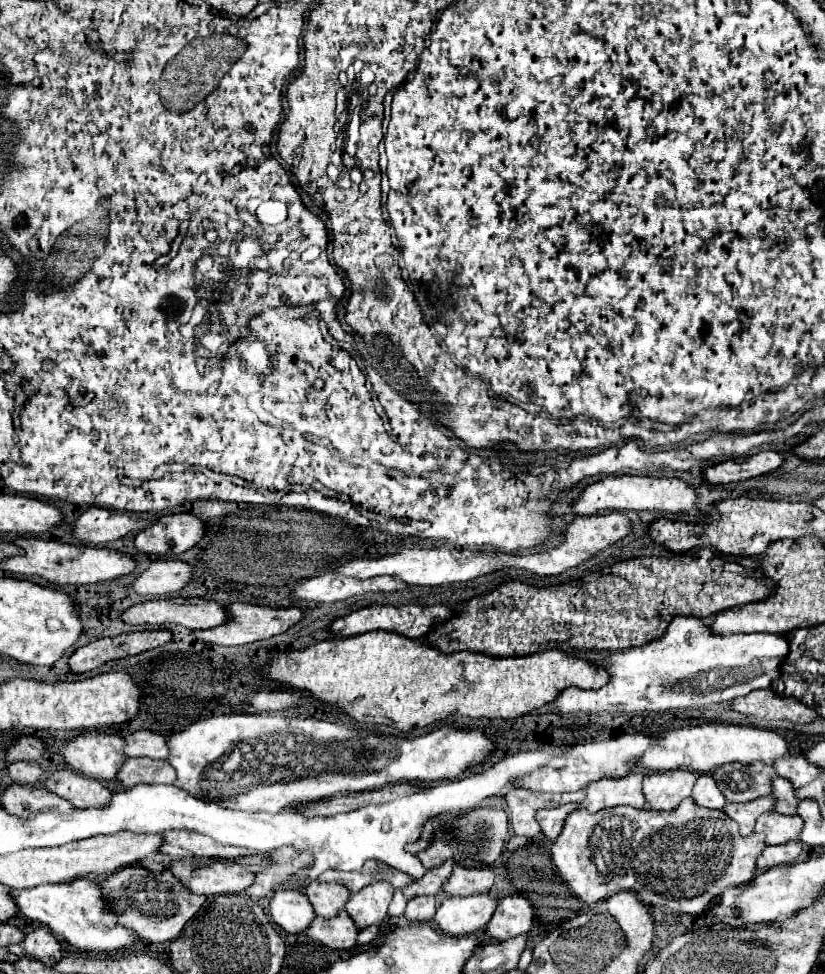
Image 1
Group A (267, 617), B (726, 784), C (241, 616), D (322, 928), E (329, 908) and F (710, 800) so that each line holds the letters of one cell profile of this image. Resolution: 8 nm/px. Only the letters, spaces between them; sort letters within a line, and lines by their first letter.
A C
B
D
E
F

